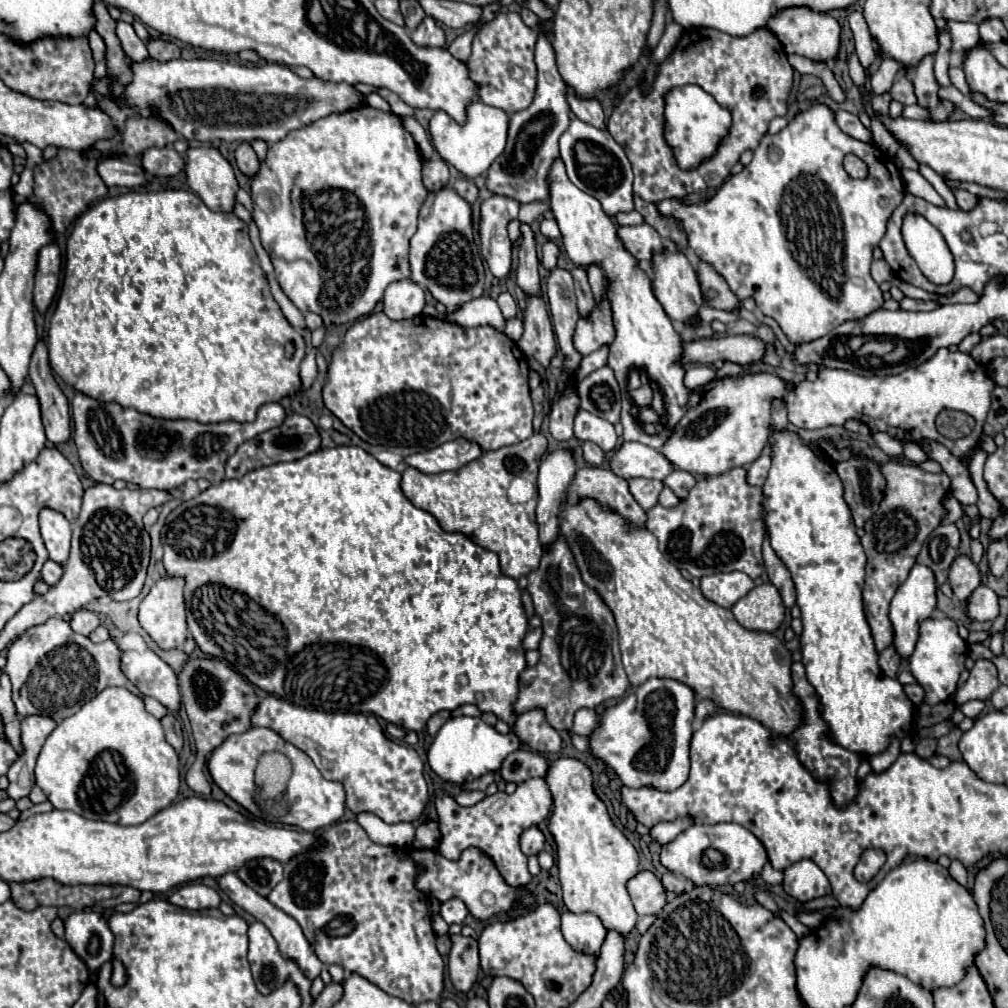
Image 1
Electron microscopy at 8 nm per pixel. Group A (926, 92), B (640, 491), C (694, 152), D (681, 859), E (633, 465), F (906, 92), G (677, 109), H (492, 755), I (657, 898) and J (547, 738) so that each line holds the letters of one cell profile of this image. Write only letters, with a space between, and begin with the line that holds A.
A
B
C G
D
E
F
H
I
J

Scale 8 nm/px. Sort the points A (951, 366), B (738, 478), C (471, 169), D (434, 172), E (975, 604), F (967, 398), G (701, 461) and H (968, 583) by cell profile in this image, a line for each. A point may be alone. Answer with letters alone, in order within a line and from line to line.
A F
B
C
D
E
G
H

